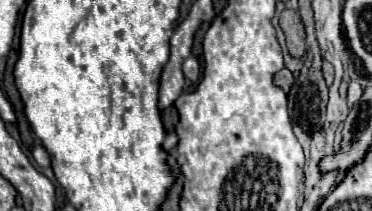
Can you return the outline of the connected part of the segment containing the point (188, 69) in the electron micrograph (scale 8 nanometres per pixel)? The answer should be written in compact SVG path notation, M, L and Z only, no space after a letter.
M189 56L189 58L183 62L183 74L185 74L187 80L197 82L197 78L199 78L199 62L197 62L195 56Z

